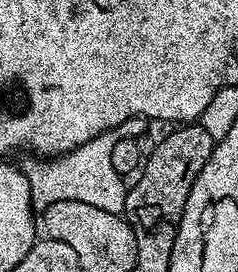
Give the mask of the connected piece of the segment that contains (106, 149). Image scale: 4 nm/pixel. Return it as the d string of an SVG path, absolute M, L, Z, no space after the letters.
M125 126L113 127L111 131L105 131L92 141L80 145L75 151L57 157L42 158L30 157L30 174L27 180L32 193L33 204L46 208L56 201L68 200L72 194L68 189L78 185L78 200L90 204L92 189L94 189L94 207L104 211L121 214L126 207L126 193L128 190L125 178L116 173L112 165L112 148L116 141L127 138L128 131Z

